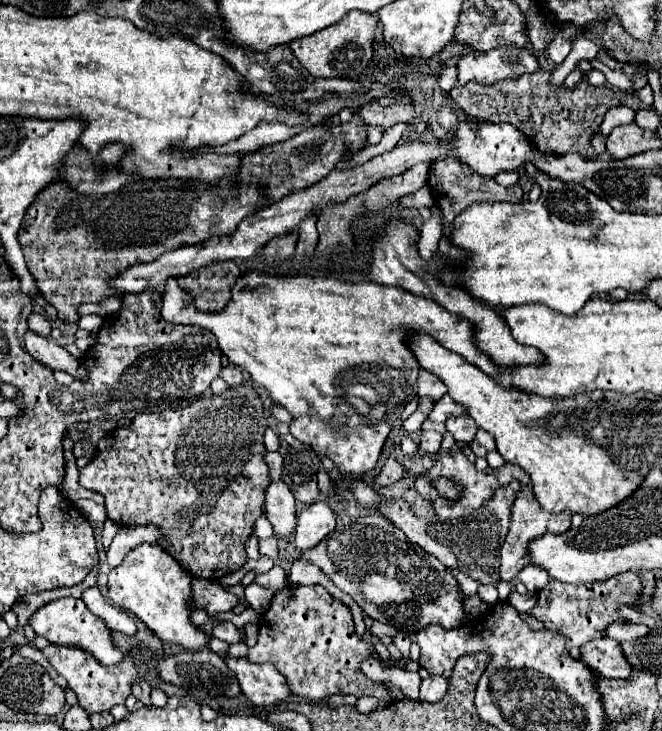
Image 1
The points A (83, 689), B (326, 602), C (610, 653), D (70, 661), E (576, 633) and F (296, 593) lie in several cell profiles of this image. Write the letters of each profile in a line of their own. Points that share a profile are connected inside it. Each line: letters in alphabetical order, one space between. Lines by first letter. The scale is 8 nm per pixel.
A D
B F
C
E

